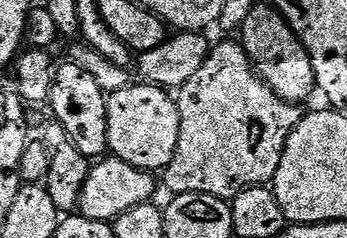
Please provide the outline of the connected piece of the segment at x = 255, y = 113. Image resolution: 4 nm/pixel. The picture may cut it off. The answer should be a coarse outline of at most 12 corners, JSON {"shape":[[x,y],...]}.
{"shape":[[223,39],[178,89],[171,194],[270,185],[300,105]]}

